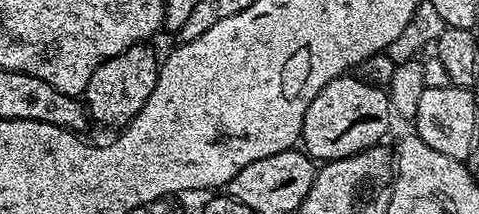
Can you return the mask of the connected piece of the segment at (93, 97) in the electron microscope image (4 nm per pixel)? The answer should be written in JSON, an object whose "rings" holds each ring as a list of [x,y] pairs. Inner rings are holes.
{"rings":[[[141,43],[106,59],[90,75],[90,83],[82,95],[86,102],[86,112],[93,122],[100,125],[109,125],[110,128],[119,130],[136,118],[138,111],[150,99],[154,91],[154,83],[158,83],[158,75],[162,64],[161,58],[156,58],[156,53],[151,49],[151,44]]]}

